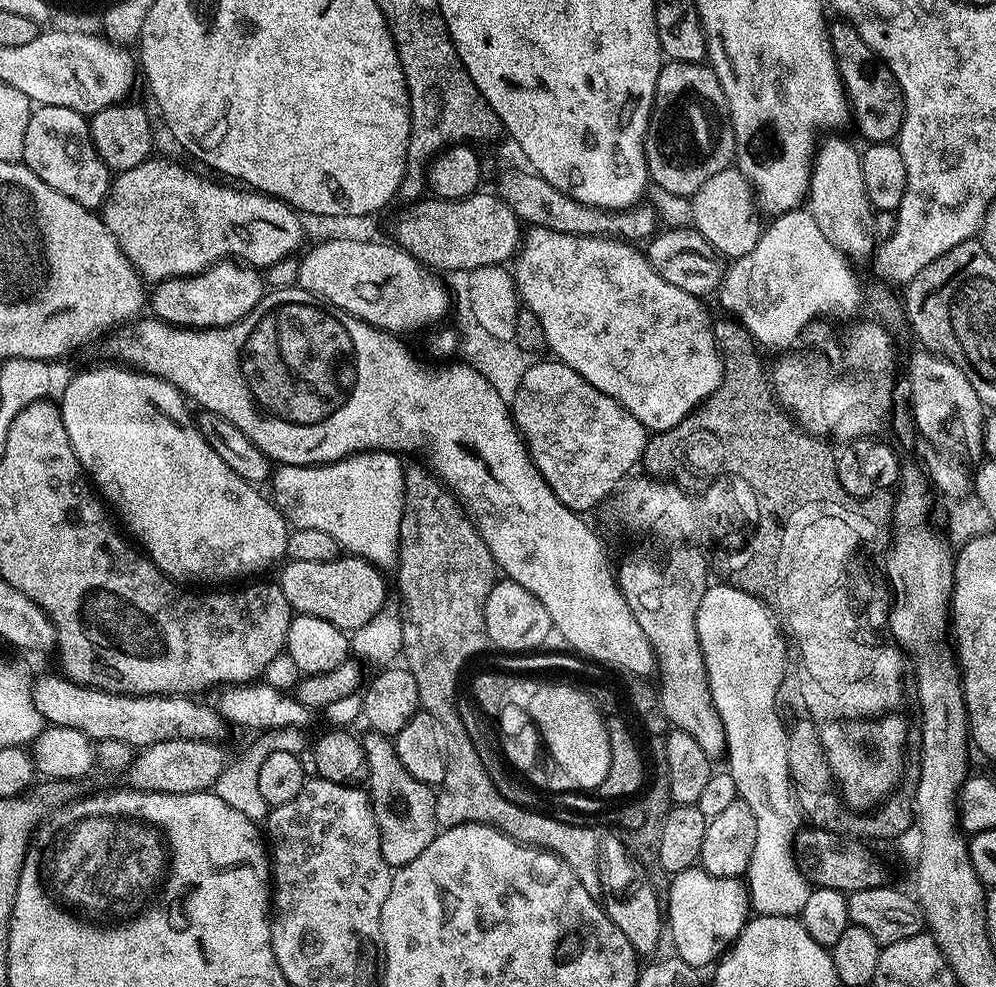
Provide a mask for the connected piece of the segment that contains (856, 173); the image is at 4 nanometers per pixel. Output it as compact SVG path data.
M823 139L819 143L812 161L806 208L814 222L818 222L818 230L822 230L822 234L826 234L829 242L845 257L864 256L868 251L869 255L873 251L874 236L870 229L874 224L874 209L868 200L866 188L862 186L860 152L854 145L844 140Z

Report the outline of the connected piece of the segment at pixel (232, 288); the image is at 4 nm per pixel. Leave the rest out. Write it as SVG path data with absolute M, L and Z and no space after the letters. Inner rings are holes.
M225 258L212 264L203 272L196 272L193 276L171 276L168 280L161 280L150 292L150 308L153 308L155 319L162 320L177 328L225 328L238 322L263 298L266 285L260 281L261 273L257 269L232 258Z

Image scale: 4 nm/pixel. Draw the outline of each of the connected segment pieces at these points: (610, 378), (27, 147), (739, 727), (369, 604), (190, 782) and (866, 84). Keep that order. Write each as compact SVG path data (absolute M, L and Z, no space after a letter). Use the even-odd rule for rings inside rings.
M532 226L527 229L523 237L522 247L510 271L516 282L516 295L520 297L521 305L531 312L534 318L538 318L538 322L542 322L542 330L546 334L548 343L547 351L555 359L570 366L579 376L586 378L590 386L602 390L602 394L617 400L627 412L638 418L638 422L642 422L642 426L647 428L649 433L659 434L678 426L678 422L687 418L707 396L714 394L720 379L724 376L724 365L712 333L713 321L708 320L707 310L700 305L703 304L701 297L686 294L686 290L678 290L678 286L670 286L670 282L666 282L666 278L662 278L662 274L658 274L654 266L650 266L647 255L641 249L639 252L631 246L636 247L620 238L605 238L603 235L576 236L574 233L558 233L552 229Z
M41 104L31 113L26 125L25 144L22 146L22 163L25 164L46 186L74 198L74 202L97 209L108 197L110 169L97 154L88 134L89 121L82 113L66 106Z
M727 582L713 583L704 591L696 615L698 642L702 650L702 658L708 675L710 694L714 698L714 706L722 718L722 726L726 730L728 750L726 768L732 773L738 786L738 797L754 810L754 822L758 826L758 838L754 842L754 854L747 870L748 894L752 897L752 912L756 916L794 916L799 917L802 906L806 906L806 898L810 898L812 888L808 879L801 876L796 867L794 841L798 831L796 816L798 805L794 791L794 782L790 778L790 766L786 762L786 746L782 726L776 723L772 714L772 698L780 679L778 658L772 643L770 627L775 619L759 596L751 596L741 588ZM773 860L773 876L760 876L764 872L764 863Z
M341 554L330 560L310 562L288 560L284 566L278 577L278 583L282 594L286 594L286 602L290 602L293 613L322 618L322 622L330 622L345 630L357 630L366 626L385 607L384 599L388 596L388 584L384 581L385 573L360 556Z
M175 740L158 742L133 755L126 769L129 789L138 792L161 792L162 794L184 794L211 789L226 767L224 752L219 743L198 740Z
M847 22L836 23L840 24L833 23L830 28L832 53L836 59L836 69L840 75L840 80L844 83L844 92L848 96L851 123L853 125L856 123L856 128L865 136L865 141L873 144L887 144L895 141L900 135L900 127L904 121L904 95L902 90L898 86L892 71L884 65L884 61L870 50L870 46L866 46L862 42L858 30L854 30L852 25Z

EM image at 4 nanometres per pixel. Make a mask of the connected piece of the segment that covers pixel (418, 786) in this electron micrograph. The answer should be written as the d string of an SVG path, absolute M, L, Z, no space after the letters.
M371 730L365 733L362 743L368 763L366 791L378 826L382 858L386 858L388 867L395 870L414 862L436 837L436 792L429 785L418 782L410 770L402 766L393 737Z

